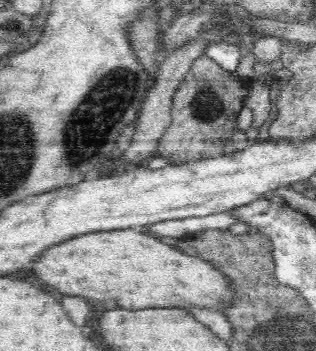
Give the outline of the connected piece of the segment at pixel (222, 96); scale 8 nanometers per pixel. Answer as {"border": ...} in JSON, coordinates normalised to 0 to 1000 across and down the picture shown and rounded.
{"border":[[[655,157],[608,174],[589,219],[563,242],[541,299],[544,350],[513,385],[487,439],[582,467],[633,450],[699,447],[718,399],[734,399],[747,336],[788,265],[782,234],[690,185]]]}

